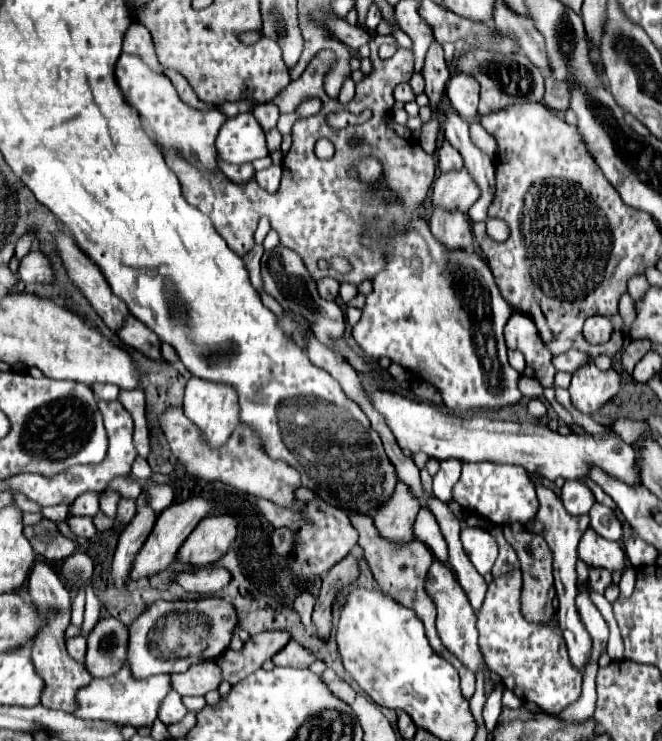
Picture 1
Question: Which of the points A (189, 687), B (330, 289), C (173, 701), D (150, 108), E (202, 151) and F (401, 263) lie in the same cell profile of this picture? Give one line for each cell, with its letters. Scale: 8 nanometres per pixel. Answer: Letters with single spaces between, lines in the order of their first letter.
A
B
C
D E
F

